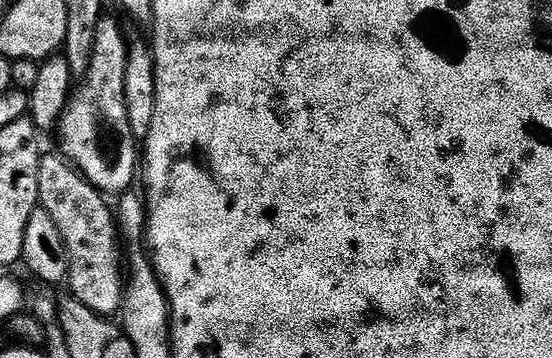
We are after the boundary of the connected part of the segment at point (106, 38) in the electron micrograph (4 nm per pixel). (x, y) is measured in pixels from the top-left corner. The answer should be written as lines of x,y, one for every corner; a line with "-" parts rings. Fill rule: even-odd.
105,16
99,21
91,63
87,69
86,78
81,82
83,92
72,93
57,123
60,146
58,149
63,157
69,159
97,189
102,190
107,196
112,196
111,194
119,196
124,191
132,189
131,181
134,178
136,181
137,178
137,148
127,148
127,154
123,154
121,160
115,162
113,166
109,166
103,158
99,158
99,152
95,148
95,130
91,124
91,108
97,102
101,110
107,114
107,118
115,122
121,122
126,116
125,70
128,43
127,38
123,39
122,28
111,19
111,16

